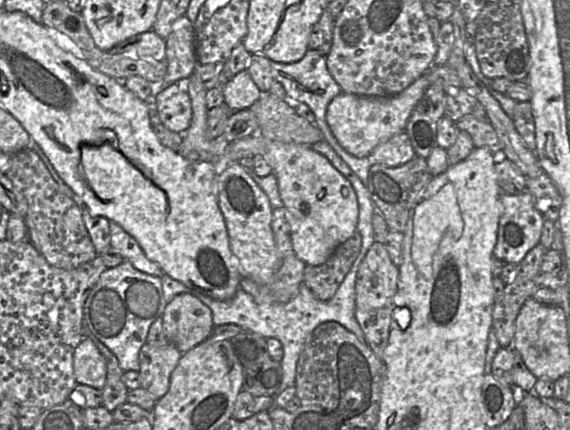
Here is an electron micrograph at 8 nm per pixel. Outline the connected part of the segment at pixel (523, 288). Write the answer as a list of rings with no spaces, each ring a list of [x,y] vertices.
[[[538,243],[517,264],[516,277],[510,284],[505,285],[501,298],[495,300],[492,313],[492,329],[495,331],[498,343],[502,348],[512,348],[512,340],[515,334],[515,321],[519,311],[526,300],[532,298],[535,279],[541,273],[541,264],[546,248]]]

